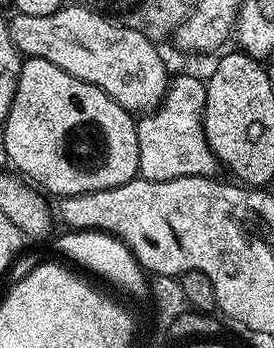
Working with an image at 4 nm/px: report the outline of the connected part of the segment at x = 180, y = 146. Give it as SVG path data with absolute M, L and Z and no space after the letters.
M190 74L171 78L168 92L160 100L155 109L145 112L144 118L136 121L136 135L138 137L138 167L139 176L147 181L165 181L166 179L182 179L183 177L210 177L218 169L216 154L208 146L204 134L204 103L206 101L206 84Z

